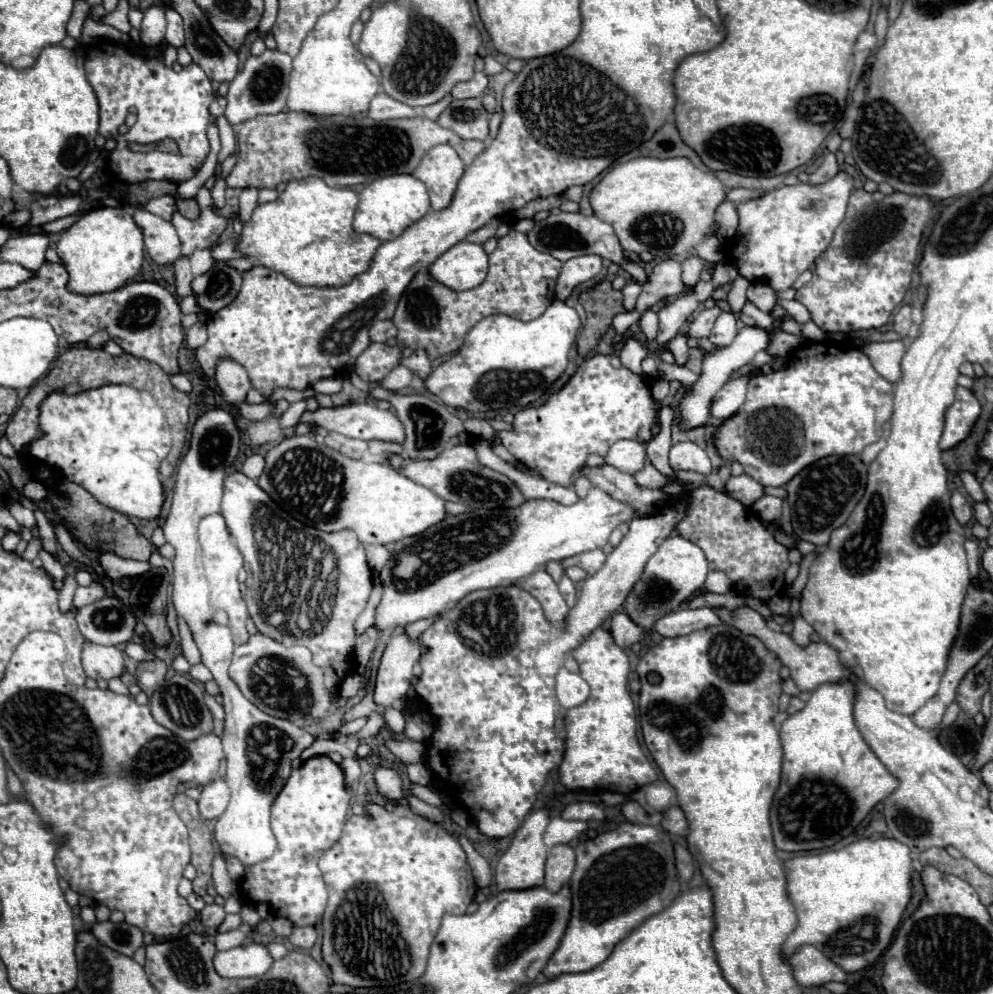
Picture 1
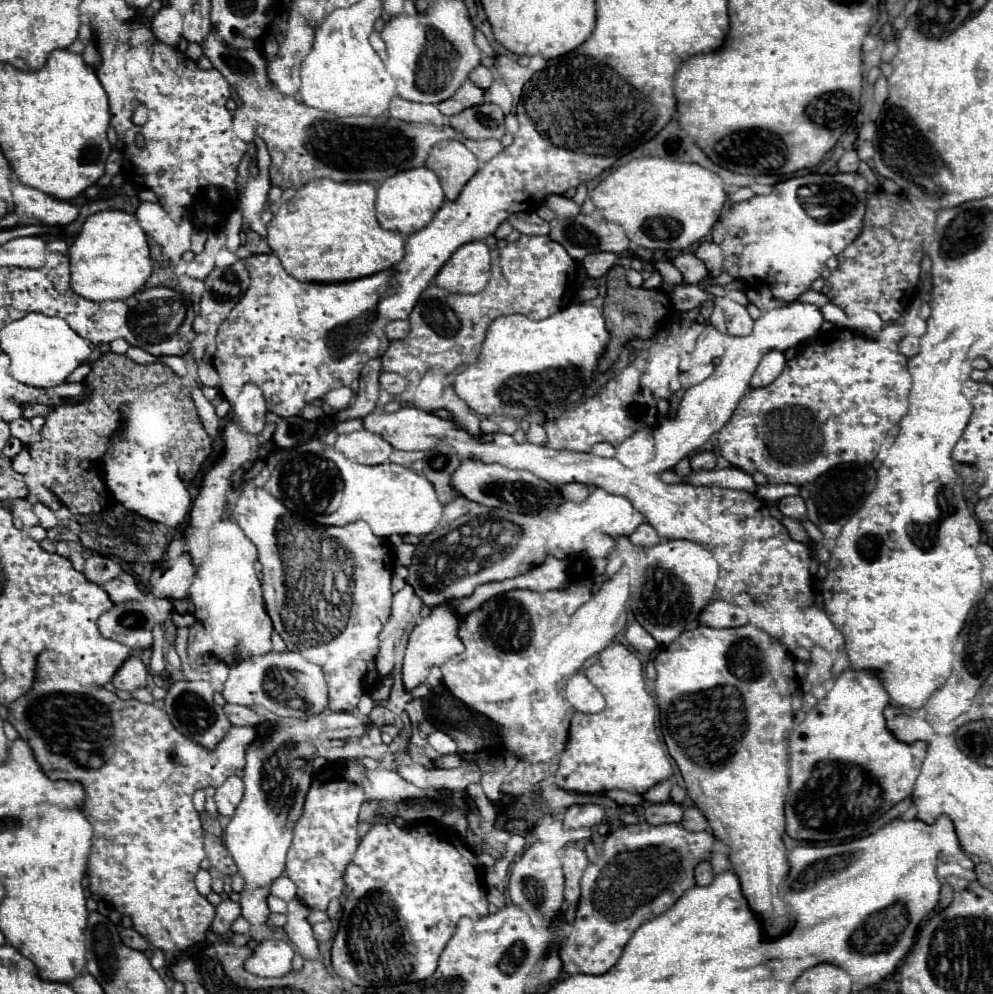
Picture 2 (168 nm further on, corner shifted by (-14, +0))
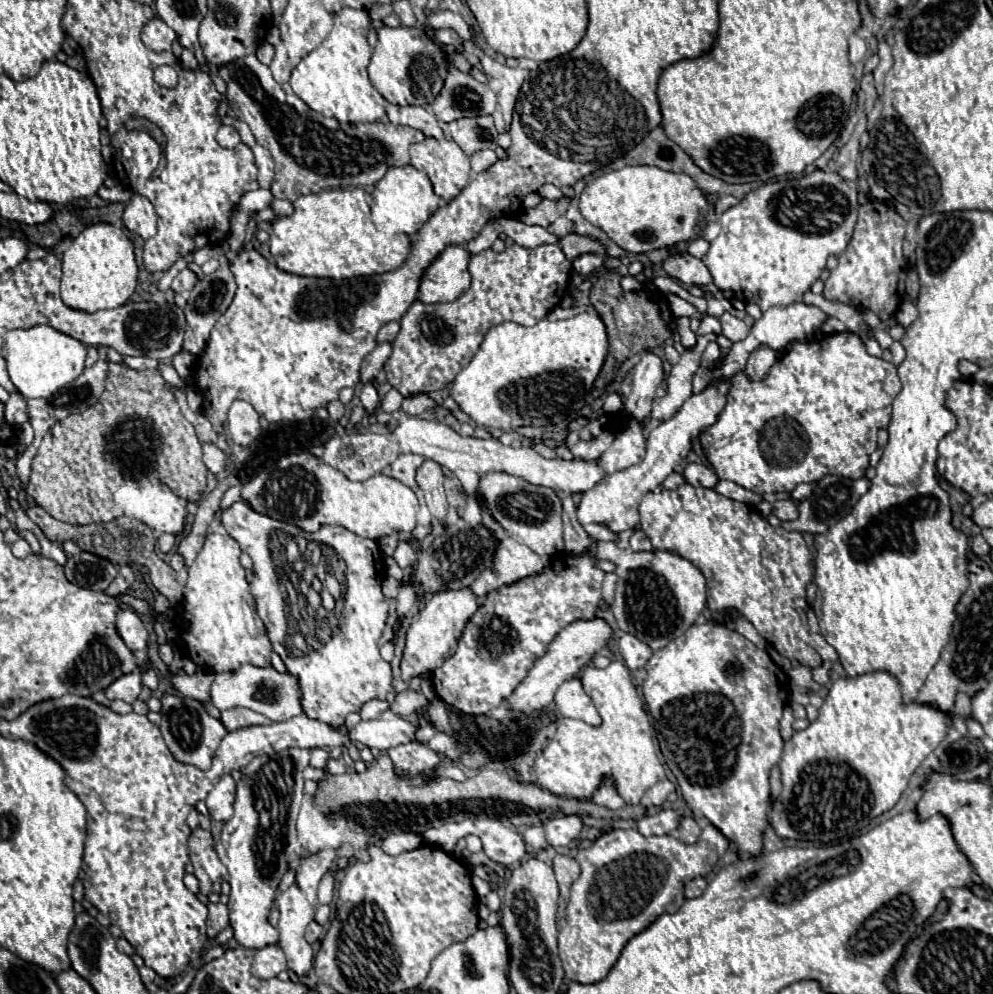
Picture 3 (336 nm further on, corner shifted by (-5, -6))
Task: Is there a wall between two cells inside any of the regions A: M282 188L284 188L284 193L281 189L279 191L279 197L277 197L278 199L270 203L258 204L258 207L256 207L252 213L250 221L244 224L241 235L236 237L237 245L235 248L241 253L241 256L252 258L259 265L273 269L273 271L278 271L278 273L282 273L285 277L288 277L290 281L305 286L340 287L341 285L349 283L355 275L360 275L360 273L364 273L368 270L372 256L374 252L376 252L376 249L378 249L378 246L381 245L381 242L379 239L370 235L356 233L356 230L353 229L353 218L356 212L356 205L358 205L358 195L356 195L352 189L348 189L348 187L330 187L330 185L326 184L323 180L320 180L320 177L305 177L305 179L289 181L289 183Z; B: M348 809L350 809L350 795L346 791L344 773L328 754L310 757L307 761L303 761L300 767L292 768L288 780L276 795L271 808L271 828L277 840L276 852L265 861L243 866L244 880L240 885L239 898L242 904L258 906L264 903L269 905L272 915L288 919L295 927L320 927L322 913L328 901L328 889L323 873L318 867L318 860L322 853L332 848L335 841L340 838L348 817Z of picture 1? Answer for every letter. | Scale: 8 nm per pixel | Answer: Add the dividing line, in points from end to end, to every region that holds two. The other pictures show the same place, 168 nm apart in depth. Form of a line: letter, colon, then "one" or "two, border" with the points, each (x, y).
A: one
B: one

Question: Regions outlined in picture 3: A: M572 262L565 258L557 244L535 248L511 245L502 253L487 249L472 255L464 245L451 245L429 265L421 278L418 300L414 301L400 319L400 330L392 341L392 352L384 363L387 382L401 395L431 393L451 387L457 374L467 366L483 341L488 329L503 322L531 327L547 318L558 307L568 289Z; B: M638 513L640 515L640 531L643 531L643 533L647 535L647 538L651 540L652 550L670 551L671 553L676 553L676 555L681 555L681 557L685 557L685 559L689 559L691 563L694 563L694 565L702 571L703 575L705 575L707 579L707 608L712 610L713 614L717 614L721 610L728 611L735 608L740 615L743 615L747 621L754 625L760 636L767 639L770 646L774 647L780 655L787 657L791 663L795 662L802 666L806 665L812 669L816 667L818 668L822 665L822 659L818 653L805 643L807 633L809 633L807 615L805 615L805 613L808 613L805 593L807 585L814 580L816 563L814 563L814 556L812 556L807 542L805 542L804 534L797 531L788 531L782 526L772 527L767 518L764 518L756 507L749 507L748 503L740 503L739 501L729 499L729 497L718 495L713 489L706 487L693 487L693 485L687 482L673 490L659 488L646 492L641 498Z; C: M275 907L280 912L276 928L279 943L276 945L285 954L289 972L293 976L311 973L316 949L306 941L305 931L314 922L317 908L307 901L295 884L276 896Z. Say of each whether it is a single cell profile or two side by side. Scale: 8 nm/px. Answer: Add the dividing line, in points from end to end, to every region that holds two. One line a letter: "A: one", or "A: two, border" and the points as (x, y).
A: two, border (472, 255), (467, 267), (471, 280), (463, 294), (452, 301), (427, 303), (418, 300)
B: one
C: one

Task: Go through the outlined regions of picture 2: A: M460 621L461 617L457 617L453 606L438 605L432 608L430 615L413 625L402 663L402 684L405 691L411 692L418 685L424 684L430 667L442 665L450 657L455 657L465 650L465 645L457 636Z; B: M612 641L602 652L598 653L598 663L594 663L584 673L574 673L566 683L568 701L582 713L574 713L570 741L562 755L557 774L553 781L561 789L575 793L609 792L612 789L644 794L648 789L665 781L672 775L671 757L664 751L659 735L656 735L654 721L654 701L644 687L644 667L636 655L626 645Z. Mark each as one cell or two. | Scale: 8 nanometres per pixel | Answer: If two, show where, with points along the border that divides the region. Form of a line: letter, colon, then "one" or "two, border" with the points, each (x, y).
A: one
B: two, border (586, 675), (604, 698), (604, 706), (598, 712), (582, 713)

